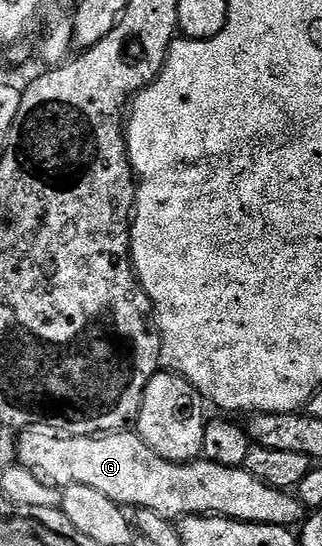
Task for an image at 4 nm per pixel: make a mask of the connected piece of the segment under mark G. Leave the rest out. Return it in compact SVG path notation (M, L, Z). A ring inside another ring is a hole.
M134 430L113 431L109 435L90 435L89 437L65 437L63 435L46 435L40 431L24 431L18 436L19 454L17 456L18 466L29 469L29 473L33 473L33 477L37 477L37 481L45 481L45 485L50 487L58 487L66 489L73 485L89 485L89 489L97 489L97 493L105 493L105 497L109 497L109 501L118 503L124 509L153 509L153 513L157 513L161 517L178 521L184 519L186 515L224 515L226 519L236 519L242 523L272 523L278 527L286 527L295 529L304 522L305 510L303 511L303 503L299 499L294 499L291 491L282 491L276 487L265 485L265 481L257 481L257 477L253 477L253 473L249 473L243 467L226 467L225 465L217 465L213 461L202 457L195 460L194 463L174 463L173 461L165 461L165 457L161 457L157 453L153 453L153 449L149 449L149 445L145 445L145 441Z

